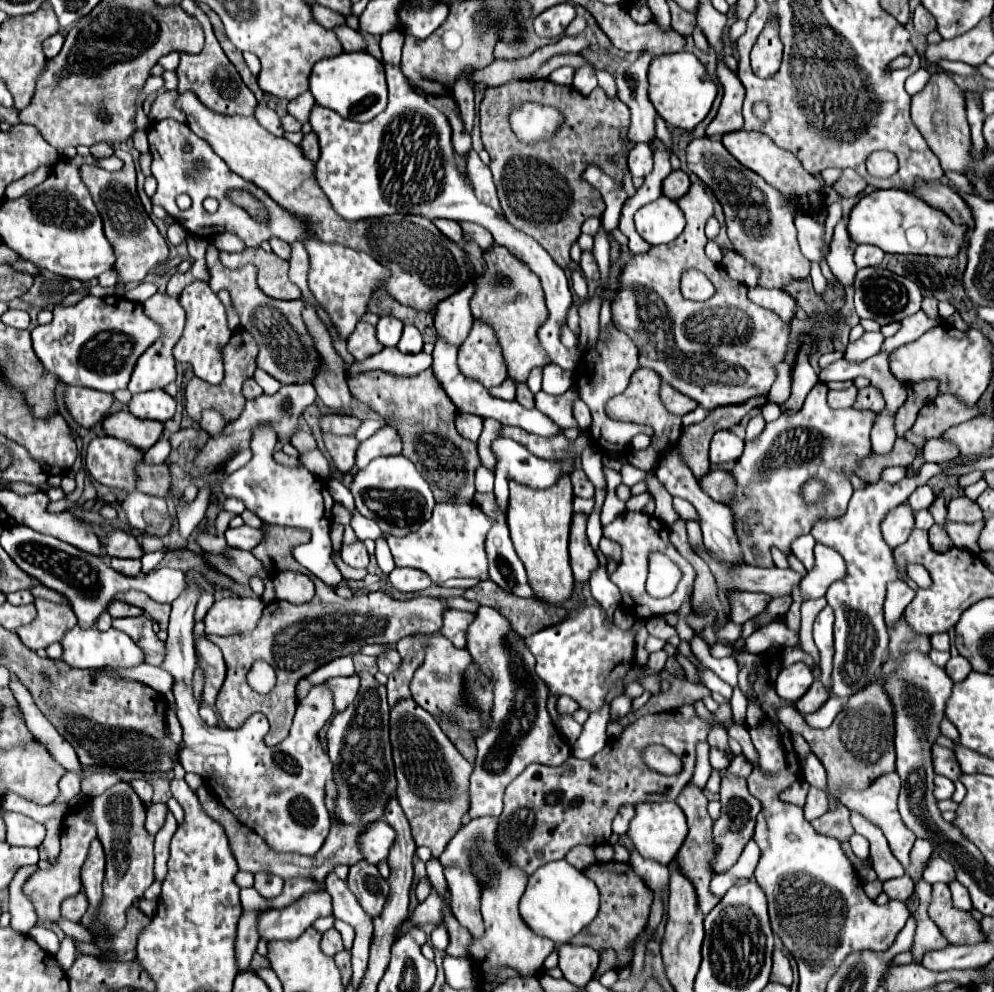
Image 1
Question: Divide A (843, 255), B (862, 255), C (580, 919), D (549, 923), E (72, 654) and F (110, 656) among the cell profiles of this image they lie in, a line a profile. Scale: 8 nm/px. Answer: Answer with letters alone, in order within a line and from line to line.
A
B
C D
E F

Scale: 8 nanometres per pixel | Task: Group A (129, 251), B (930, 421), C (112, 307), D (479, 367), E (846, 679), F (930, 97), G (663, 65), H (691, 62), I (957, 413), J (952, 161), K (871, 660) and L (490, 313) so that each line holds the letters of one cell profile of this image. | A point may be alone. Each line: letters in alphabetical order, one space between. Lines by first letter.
A
B I
C
D
E K
F J
G H
L

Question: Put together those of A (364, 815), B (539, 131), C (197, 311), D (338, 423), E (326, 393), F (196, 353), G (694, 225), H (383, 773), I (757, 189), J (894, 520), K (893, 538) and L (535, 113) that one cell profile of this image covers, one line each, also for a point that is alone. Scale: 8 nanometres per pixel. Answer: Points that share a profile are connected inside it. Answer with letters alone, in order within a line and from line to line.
A H
B L
C F
D
E
G
I
J K

